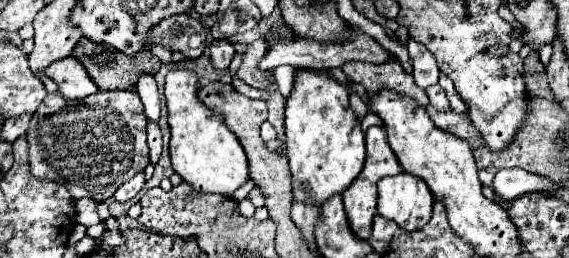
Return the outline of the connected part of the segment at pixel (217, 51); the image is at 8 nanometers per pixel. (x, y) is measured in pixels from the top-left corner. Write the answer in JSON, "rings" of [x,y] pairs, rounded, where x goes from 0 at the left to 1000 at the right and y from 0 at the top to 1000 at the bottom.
{"rings":[[[374,155],[367,171],[367,225],[378,264],[402,264],[409,209],[413,209],[413,178],[399,155]]]}

